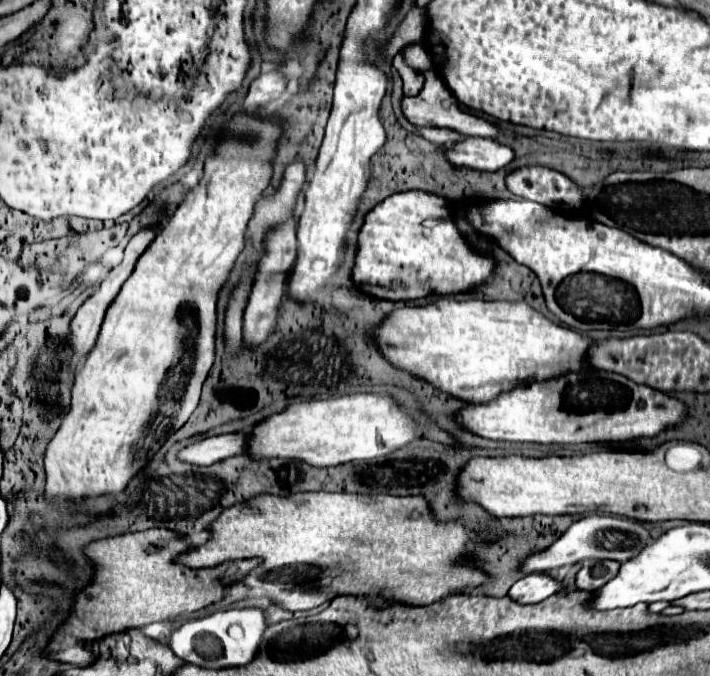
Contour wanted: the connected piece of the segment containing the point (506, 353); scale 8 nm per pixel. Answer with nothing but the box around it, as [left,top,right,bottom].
[374,298,592,404]

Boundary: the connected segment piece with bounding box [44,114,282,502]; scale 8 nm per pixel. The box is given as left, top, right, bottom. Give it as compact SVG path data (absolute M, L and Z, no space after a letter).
M242 114L228 122L224 126L224 140L216 152L206 158L202 182L188 192L168 224L138 258L134 272L106 312L96 346L76 372L70 410L46 448L46 496L50 500L76 502L124 492L128 482L150 464L160 446L180 430L196 410L202 384L214 362L218 290L244 248L244 232L252 218L256 198L270 182L270 160L280 132L276 124L252 120Z

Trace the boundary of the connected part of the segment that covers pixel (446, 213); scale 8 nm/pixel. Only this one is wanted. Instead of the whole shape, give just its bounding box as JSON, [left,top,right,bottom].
[354,190,494,300]

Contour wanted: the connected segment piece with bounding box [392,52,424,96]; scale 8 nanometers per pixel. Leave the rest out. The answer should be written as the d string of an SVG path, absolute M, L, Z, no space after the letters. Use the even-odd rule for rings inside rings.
M398 52L394 56L392 66L400 72L400 76L404 80L404 96L416 96L422 90L422 86L424 86L424 74L418 72L418 70L412 70L412 66L408 66L404 62L402 52Z

